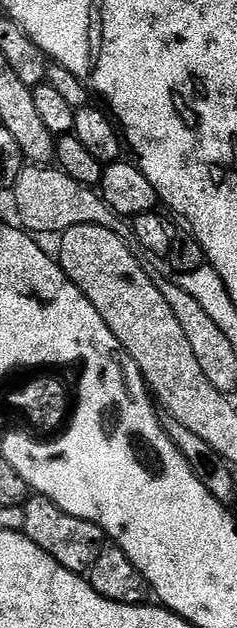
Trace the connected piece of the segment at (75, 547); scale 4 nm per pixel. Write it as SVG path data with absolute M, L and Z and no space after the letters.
M38 494L28 495L21 505L22 512L21 531L23 535L28 536L37 546L41 546L41 550L45 550L49 558L65 566L65 570L80 574L86 573L93 566L93 562L97 562L97 558L104 550L105 537L97 525L85 518L77 518L61 510L61 506L57 506L49 498Z

